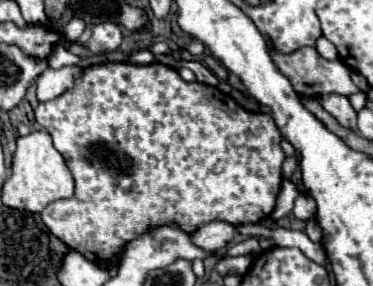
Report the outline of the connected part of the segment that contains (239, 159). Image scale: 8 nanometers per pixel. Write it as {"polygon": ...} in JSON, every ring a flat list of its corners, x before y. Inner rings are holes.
{"polygon":[[133,63,89,65,71,89,39,105,35,119,51,135,75,179,75,195,49,203,41,211,41,219,49,233,103,269,121,261,129,241,155,227,175,225,191,235,209,221,259,223,275,209,285,155,271,115,245,111,219,89,197,81,187,83,163,63,143,67]]}

